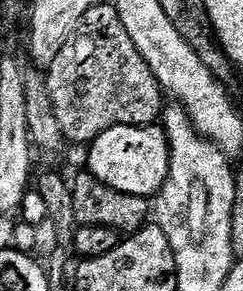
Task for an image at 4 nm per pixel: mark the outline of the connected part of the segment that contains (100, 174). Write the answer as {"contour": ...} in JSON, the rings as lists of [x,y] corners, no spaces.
{"contour":[[[159,124],[115,125],[98,134],[87,149],[87,172],[92,173],[94,179],[106,183],[106,187],[114,187],[114,191],[152,199],[168,181],[170,147]]]}

